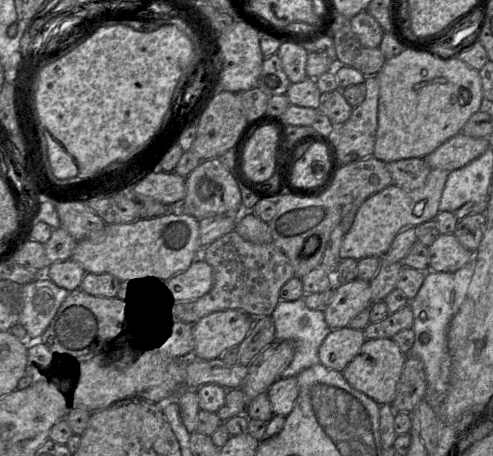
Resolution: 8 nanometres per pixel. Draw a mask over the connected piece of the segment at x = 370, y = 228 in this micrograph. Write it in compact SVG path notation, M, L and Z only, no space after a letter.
M433 169L421 188L404 190L392 184L369 197L357 211L353 226L343 237L340 260L381 258L401 230L435 219L440 212L439 204L448 174L445 170Z

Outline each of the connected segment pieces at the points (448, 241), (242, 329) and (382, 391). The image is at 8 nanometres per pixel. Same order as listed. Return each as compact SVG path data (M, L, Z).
M440 234L428 250L429 269L436 272L456 272L472 263L474 257L454 234Z
M226 309L213 312L199 319L192 325L194 339L193 357L202 360L212 360L221 357L229 348L239 346L249 333L253 318L238 309Z
M366 339L358 354L342 371L342 375L352 388L364 393L377 404L392 404L406 357L393 339Z

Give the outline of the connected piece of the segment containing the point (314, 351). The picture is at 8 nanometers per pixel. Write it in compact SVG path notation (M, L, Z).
M303 298L294 301L279 300L271 318L275 326L275 340L290 341L295 346L294 357L280 378L296 376L301 371L320 363L320 345L331 331L325 321L324 312L309 309Z

